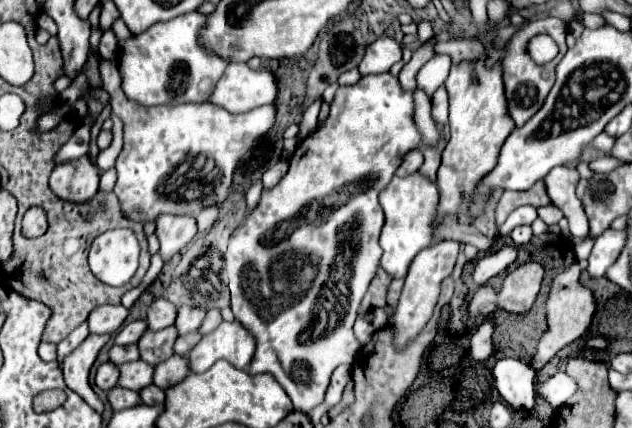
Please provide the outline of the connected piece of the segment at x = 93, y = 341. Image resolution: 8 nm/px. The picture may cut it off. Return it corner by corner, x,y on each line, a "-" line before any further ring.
90,334
78,348
74,348
64,360
62,360
62,370
64,370
64,382
70,390
74,390
78,396
82,396
92,408
96,408
96,412
104,410
102,400
94,394
90,382
88,382
88,374
90,368
100,352
100,348
108,342
110,336
106,334

